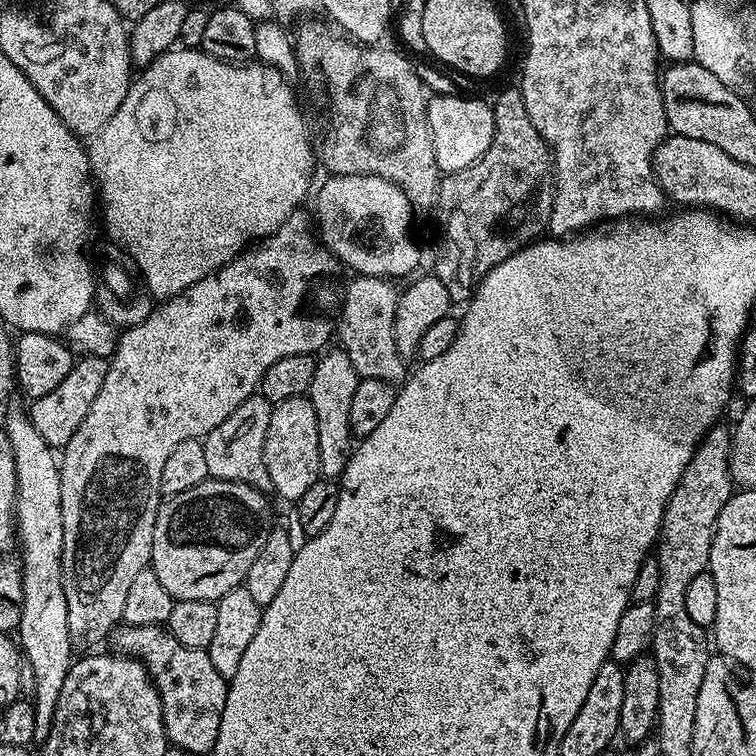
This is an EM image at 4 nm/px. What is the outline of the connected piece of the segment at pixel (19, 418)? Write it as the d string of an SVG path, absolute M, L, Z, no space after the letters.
M7 405L8 413L2 427L14 446L14 466L18 469L18 494L16 495L16 527L20 567L22 568L22 618L18 625L18 647L32 671L32 696L30 711L34 714L34 734L31 739L44 741L54 722L54 706L58 706L58 694L66 683L66 674L74 663L74 645L70 638L70 622L66 618L66 590L62 574L62 486L60 462L57 453L34 430L25 405Z

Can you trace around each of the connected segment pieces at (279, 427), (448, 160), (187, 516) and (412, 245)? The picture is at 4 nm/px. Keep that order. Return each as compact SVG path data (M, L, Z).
M307 395L284 400L273 407L270 414L270 426L266 426L264 461L266 474L270 474L271 491L277 492L282 499L289 500L289 502L300 500L302 494L306 494L306 490L310 490L310 486L314 486L314 482L321 479L318 462L318 417L314 415L314 406L308 400Z
M467 95L437 96L428 101L428 121L430 134L434 142L434 158L441 173L457 172L482 158L490 150L494 138L496 119L492 113L492 104L484 100L467 100Z
M209 478L198 486L190 486L190 490L182 490L182 494L167 497L161 503L154 522L150 567L154 574L158 574L158 582L162 582L166 594L170 594L173 601L215 602L230 594L230 590L243 585L246 570L250 570L250 562L258 558L258 550L262 550L274 524L268 500L264 496L267 495L251 484Z
M346 174L345 176L327 177L328 181L317 187L316 212L314 224L318 235L325 246L336 256L341 265L353 268L353 273L362 276L382 276L397 278L396 276L411 277L420 264L420 248L412 237L412 215L414 209L406 198L406 194L398 186L377 176L363 176L362 174Z

